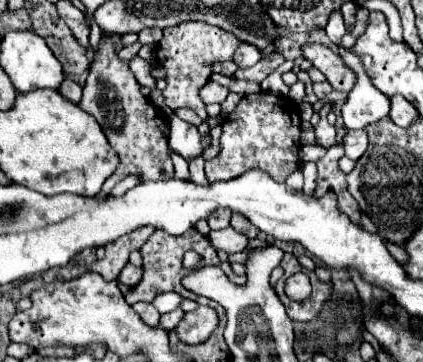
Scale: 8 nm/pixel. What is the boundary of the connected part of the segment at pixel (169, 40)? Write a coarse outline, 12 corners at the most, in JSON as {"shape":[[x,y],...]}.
{"shape":[[203,22],[165,28],[155,48],[167,106],[207,120],[197,92],[231,60],[233,32]]}

